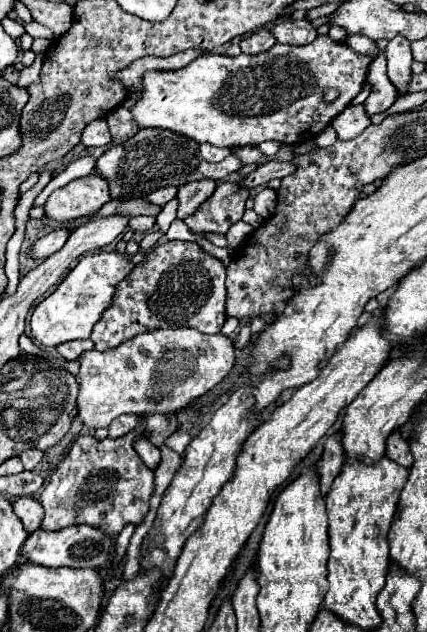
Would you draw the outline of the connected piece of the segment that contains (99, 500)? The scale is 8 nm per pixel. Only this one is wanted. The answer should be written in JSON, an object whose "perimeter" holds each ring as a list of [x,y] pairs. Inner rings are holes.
{"perimeter":[[[145,422],[133,434],[125,434],[121,438],[97,440],[95,436],[81,434],[71,444],[69,452],[65,454],[65,458],[61,460],[57,470],[51,474],[49,484],[41,492],[39,502],[45,510],[41,530],[55,532],[55,530],[61,530],[61,528],[67,528],[73,524],[89,524],[89,526],[95,526],[99,530],[105,530],[105,534],[109,534],[109,536],[117,536],[127,524],[135,524],[135,526],[141,524],[149,512],[149,498],[155,492],[153,472],[141,462],[141,458],[133,450],[135,438],[143,432],[145,432]]]}

